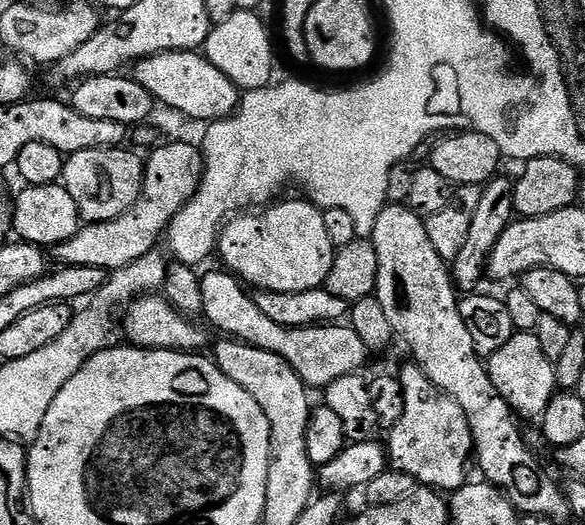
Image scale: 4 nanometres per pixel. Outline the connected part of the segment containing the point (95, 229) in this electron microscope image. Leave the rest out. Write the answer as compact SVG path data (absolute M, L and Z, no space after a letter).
M163 143L148 152L150 160L145 169L145 186L131 209L111 221L85 223L75 237L52 248L52 258L54 255L60 266L91 265L112 273L150 255L158 246L157 242L160 239L162 242L173 218L195 197L205 175L205 157L198 144L196 147L193 143Z

